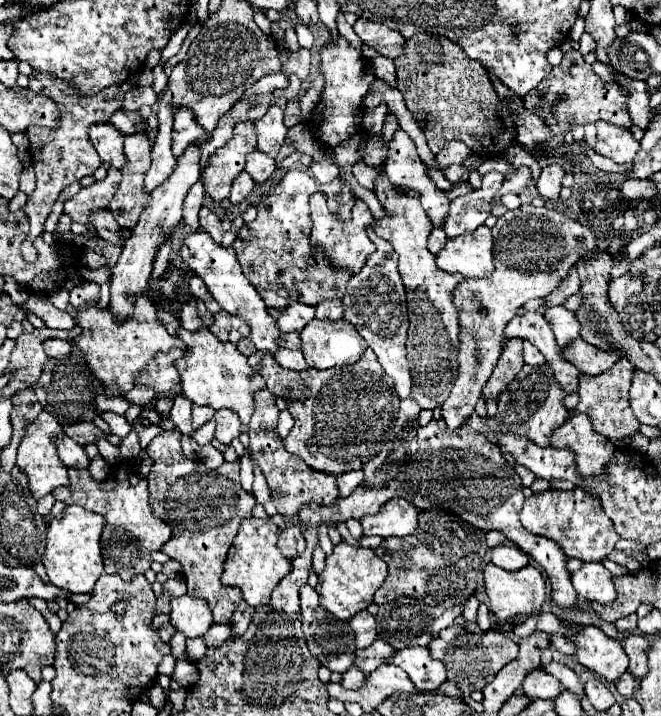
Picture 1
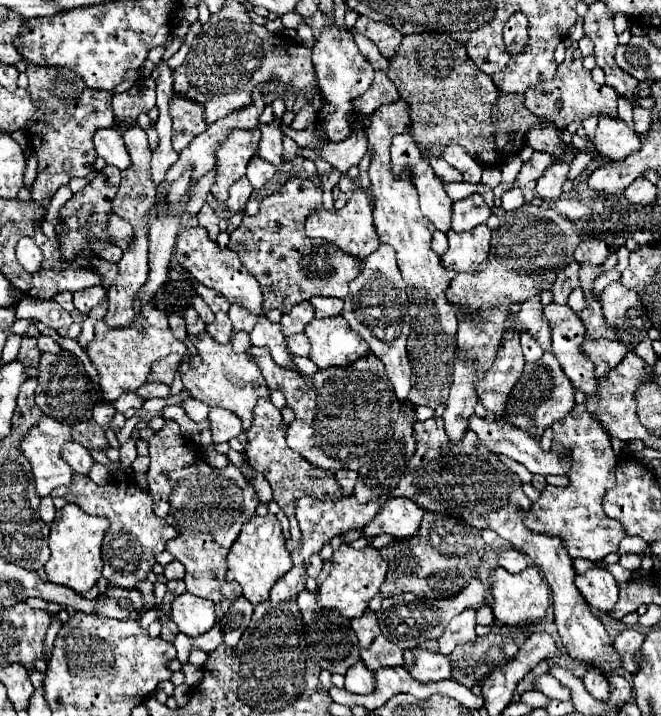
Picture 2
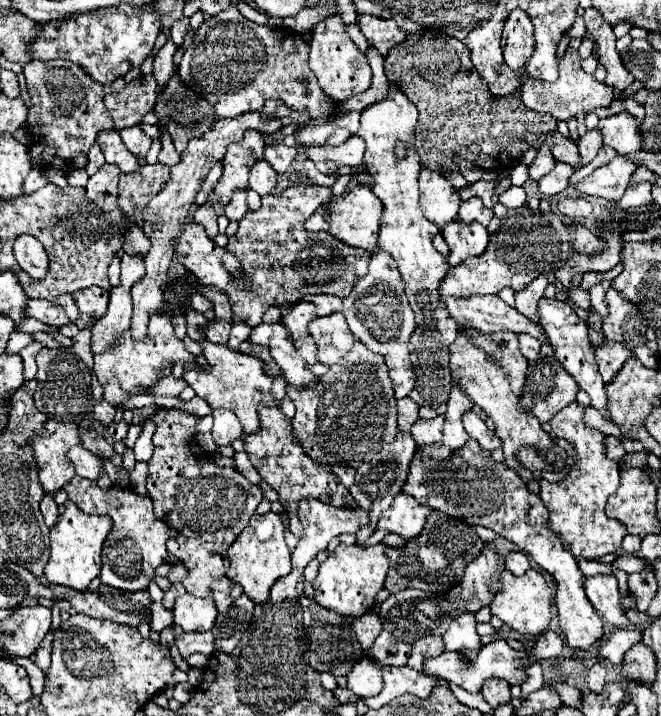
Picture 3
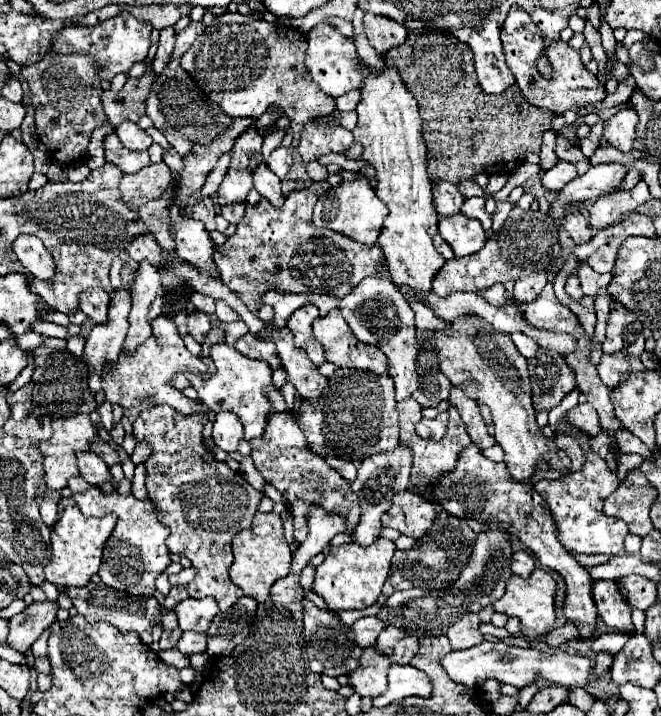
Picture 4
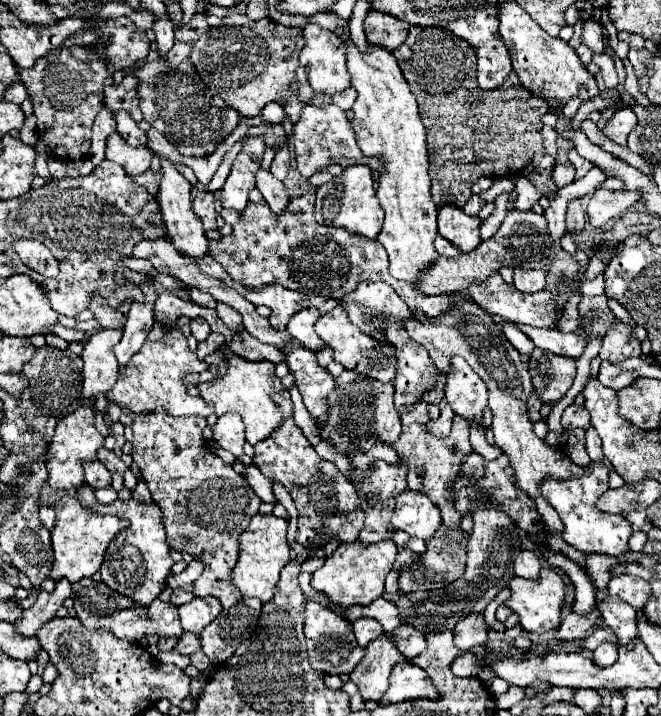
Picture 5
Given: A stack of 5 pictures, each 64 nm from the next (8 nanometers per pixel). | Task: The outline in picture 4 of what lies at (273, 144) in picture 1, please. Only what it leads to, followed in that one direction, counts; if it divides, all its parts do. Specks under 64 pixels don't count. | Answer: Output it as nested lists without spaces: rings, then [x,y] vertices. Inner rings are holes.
[[[278,146],[278,148],[270,154],[268,168],[270,168],[278,178],[284,178],[284,176],[286,176],[286,172],[290,170],[290,164],[292,164],[292,148]]]

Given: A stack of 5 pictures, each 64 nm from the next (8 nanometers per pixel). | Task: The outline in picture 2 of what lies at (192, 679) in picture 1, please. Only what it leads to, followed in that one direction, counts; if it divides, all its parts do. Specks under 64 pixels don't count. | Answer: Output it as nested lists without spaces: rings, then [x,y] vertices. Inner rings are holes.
[[[184,664],[182,666],[182,672],[186,676],[186,684],[188,686],[198,686],[200,680],[202,680],[202,670],[198,666],[192,666],[192,664]]]

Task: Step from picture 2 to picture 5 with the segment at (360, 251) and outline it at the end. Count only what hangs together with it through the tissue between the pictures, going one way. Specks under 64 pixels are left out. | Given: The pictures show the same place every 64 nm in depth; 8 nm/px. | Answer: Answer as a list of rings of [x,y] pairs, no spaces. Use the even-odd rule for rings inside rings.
[[[354,164],[346,166],[340,176],[336,176],[332,182],[322,184],[316,190],[316,222],[318,224],[338,224],[348,228],[350,232],[376,238],[384,212],[376,200],[376,190],[374,190],[374,178],[372,178],[372,168],[366,164]]]

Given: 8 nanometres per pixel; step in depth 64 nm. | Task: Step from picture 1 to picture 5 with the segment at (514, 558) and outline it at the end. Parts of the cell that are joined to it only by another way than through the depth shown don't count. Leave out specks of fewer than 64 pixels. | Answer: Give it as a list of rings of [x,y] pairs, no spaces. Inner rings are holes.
[[[522,550],[520,556],[516,556],[516,560],[514,560],[514,574],[520,578],[538,580],[540,570],[542,570],[542,562],[532,550]]]

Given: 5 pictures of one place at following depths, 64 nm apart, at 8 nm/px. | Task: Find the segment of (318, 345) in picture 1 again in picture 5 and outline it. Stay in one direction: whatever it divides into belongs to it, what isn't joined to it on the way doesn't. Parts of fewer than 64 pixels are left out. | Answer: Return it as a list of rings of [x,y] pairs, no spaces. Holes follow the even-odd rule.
[[[336,306],[332,312],[322,316],[316,322],[316,332],[334,350],[334,360],[340,362],[346,370],[354,370],[356,374],[370,376],[370,378],[374,378],[382,384],[394,384],[394,380],[396,380],[396,352],[394,352],[394,346],[390,342],[380,342],[380,340],[360,332],[358,326],[354,326],[348,320],[348,312],[342,306]]]

